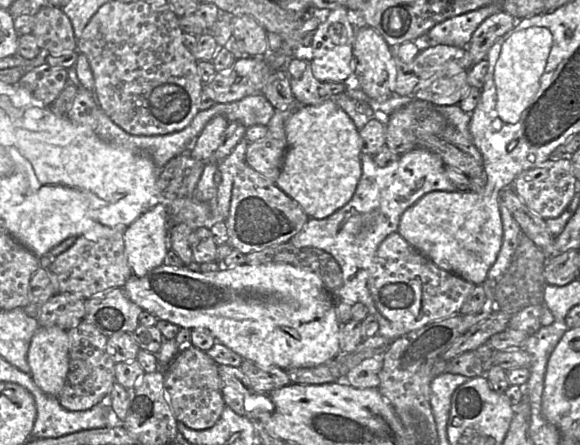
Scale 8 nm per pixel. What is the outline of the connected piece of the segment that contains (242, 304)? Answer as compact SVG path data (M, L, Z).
M163 263L149 271L143 277L131 275L122 287L126 296L138 305L143 311L147 311L160 320L165 320L179 326L180 328L188 328L205 330L209 332L217 342L222 343L244 360L249 360L261 368L277 366L284 370L291 368L313 367L323 364L336 358L340 353L339 347L339 330L340 325L336 316L336 302L326 291L322 280L313 271L303 269L286 263L267 263L260 265L242 264L230 268L222 267L218 271L199 272L180 267L173 267Z

